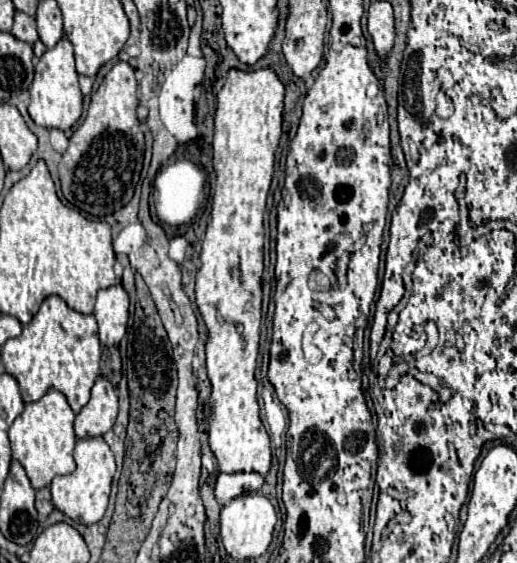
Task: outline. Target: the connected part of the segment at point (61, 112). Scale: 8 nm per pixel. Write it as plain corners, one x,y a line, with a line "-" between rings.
61,37
59,43
51,49
45,49
43,57
39,59
35,67
35,79
29,87
31,101
29,101
29,115
31,119
47,129
71,129
79,117
81,117
81,105
83,95
79,91
77,83
77,71
75,71
75,59
73,59
73,45
67,37

